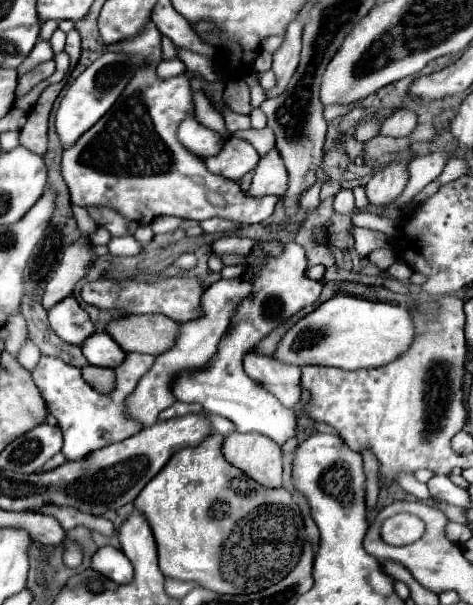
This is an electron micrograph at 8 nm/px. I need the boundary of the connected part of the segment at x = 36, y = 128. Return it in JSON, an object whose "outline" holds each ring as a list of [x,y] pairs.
{"outline":[[[60,81],[58,85],[46,87],[40,95],[38,101],[31,109],[27,121],[19,135],[19,144],[32,153],[44,155],[48,149],[48,117],[52,111],[52,105],[62,91],[66,81]]]}

